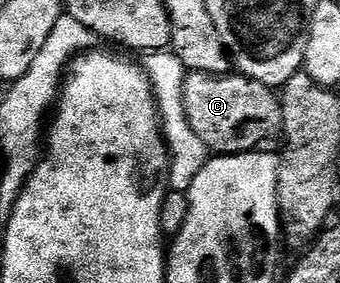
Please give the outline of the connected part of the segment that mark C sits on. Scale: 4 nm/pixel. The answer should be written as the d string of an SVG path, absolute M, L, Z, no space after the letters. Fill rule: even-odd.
M191 72L186 78L184 101L188 121L192 129L204 139L207 149L214 155L248 153L259 148L261 141L274 137L282 128L282 102L271 86L251 77L241 75L214 76L208 73Z

